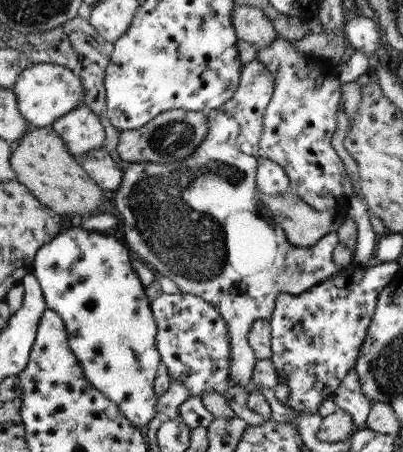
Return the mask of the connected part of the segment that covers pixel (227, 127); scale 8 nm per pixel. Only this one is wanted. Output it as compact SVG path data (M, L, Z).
M256 60L242 64L239 71L239 82L234 93L224 101L220 107L204 112L205 118L207 119L207 130L202 138L201 144L198 144L194 148L193 154L188 154L181 160L172 160L171 162L131 163L126 170L122 171L120 185L118 185L114 195L115 211L118 213L120 224L122 224L121 237L124 238L123 243L130 253L140 262L143 262L148 266L157 276L170 278L178 286L180 293L189 293L208 302L208 305L211 305L226 322L229 333L229 362L227 376L233 387L240 386L240 388L243 388L247 393L252 392L253 383L251 375L255 362L257 361L252 348L247 342L247 333L250 329L249 325L252 325L253 321L268 319L270 317L274 299L276 299L276 296L280 292L288 292L291 294L302 293L302 291L309 287L321 284L326 277L335 275L335 273L340 270L331 258L333 249L338 242L337 233L335 231L324 234L314 245L289 249L283 246L281 236L275 232L272 223L266 219L264 213L260 210L260 203L258 195L256 195L257 190L255 185L255 169L258 160L260 159L257 143L261 134L262 116L266 104L270 101L272 90L272 76L266 72L266 68L262 64Z

